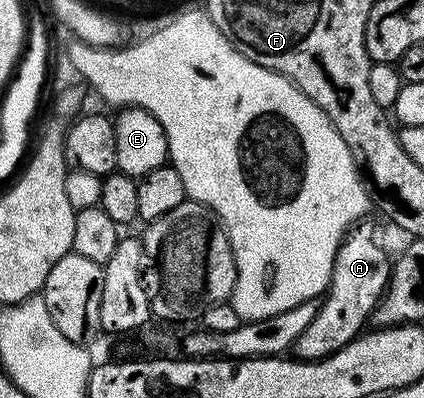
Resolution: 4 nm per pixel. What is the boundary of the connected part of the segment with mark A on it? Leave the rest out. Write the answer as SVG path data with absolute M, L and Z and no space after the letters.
M358 223L346 232L335 254L333 273L323 293L319 314L311 318L311 326L299 334L291 349L292 355L298 360L322 360L343 350L347 342L366 331L373 312L381 303L389 283L391 256L385 253L384 246L377 241L376 230L365 223Z

